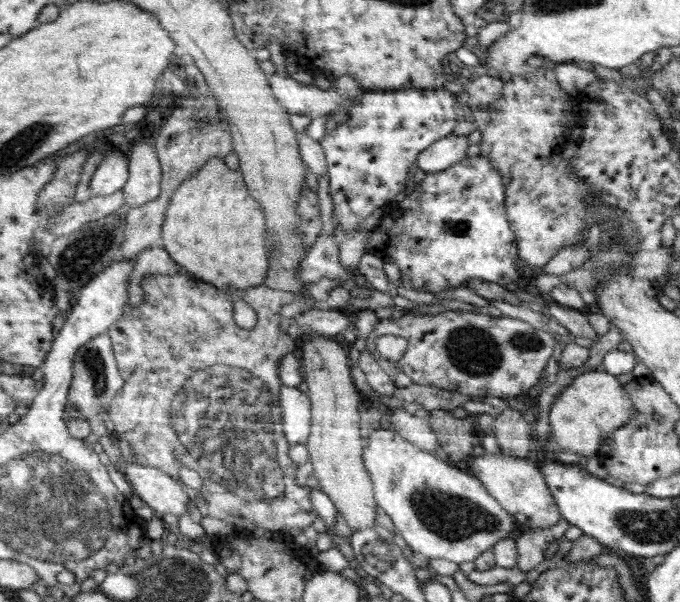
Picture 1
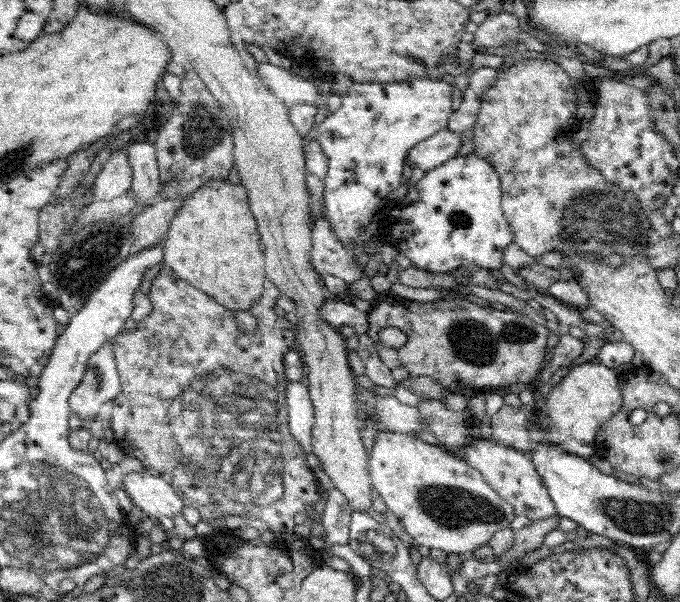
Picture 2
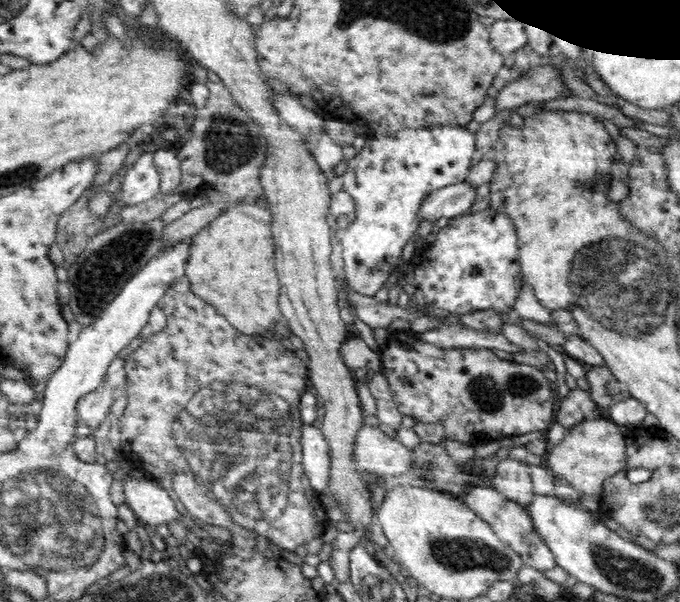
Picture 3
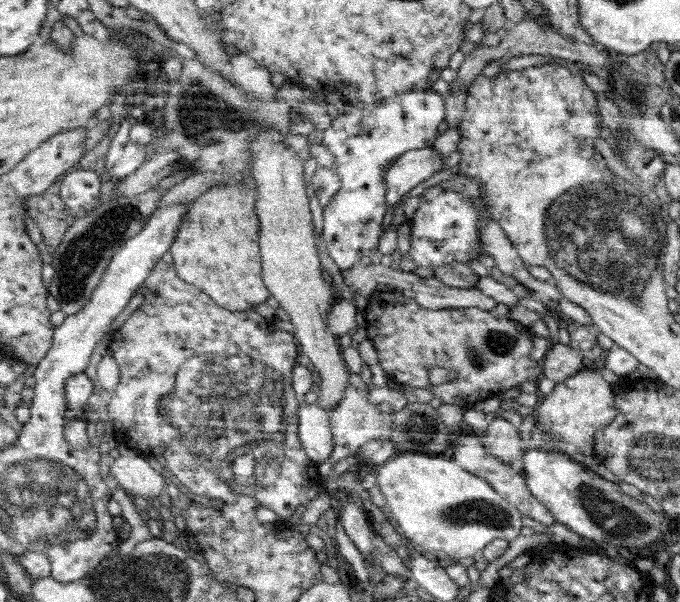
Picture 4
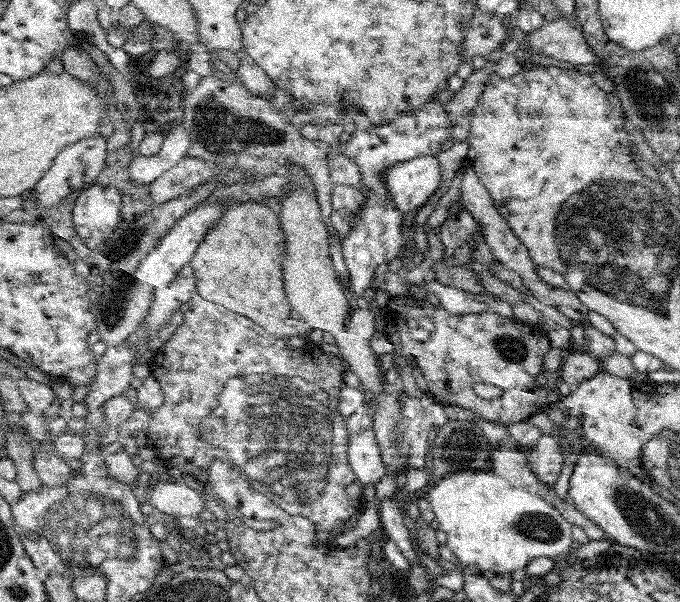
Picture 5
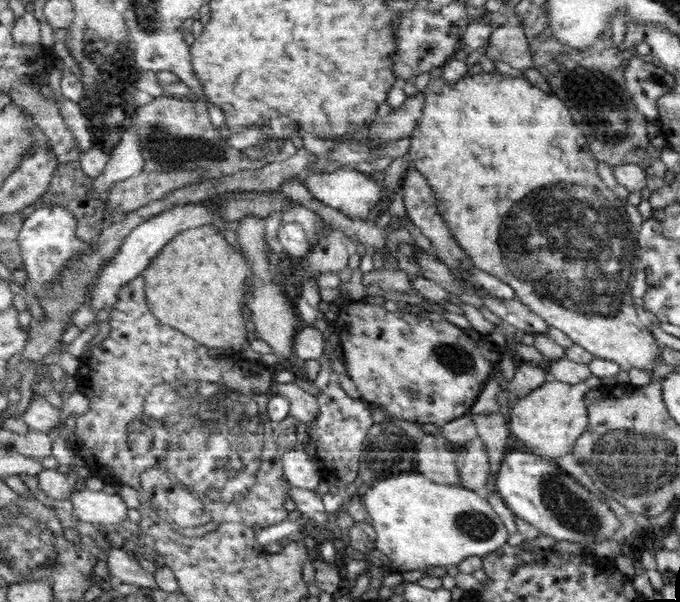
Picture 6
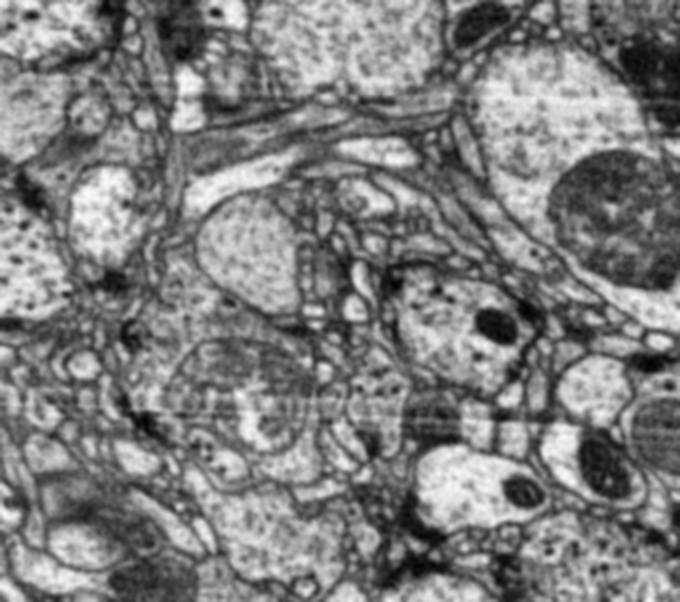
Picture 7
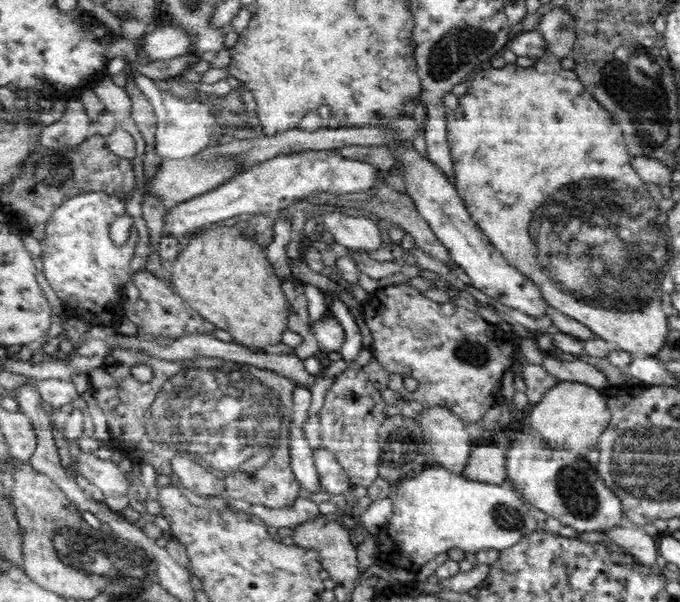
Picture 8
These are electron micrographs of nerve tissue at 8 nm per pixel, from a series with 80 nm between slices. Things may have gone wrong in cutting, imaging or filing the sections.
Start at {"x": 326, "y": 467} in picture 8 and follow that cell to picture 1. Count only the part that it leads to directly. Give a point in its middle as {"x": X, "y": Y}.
{"x": 296, "y": 404}

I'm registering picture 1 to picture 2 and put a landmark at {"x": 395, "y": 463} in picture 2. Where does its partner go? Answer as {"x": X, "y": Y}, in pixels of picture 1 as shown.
{"x": 396, "y": 472}

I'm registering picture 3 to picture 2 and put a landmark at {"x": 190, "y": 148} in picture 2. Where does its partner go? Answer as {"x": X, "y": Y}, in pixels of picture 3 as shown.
{"x": 213, "y": 163}

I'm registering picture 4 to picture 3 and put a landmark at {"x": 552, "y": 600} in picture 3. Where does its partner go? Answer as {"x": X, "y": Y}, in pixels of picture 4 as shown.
{"x": 553, "y": 555}

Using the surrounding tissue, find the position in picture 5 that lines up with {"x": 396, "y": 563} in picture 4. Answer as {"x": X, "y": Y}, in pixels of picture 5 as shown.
{"x": 446, "y": 581}

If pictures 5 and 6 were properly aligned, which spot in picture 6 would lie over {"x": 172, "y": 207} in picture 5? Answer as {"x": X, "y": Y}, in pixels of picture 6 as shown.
{"x": 120, "y": 226}

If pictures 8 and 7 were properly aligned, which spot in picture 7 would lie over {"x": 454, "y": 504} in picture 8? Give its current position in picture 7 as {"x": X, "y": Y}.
{"x": 475, "y": 478}

